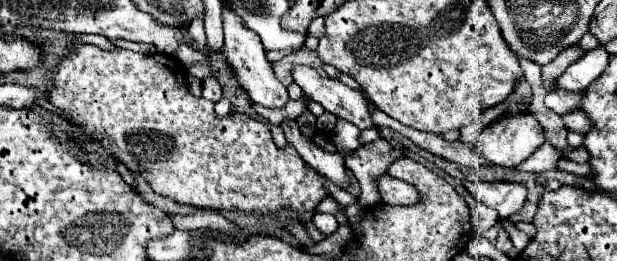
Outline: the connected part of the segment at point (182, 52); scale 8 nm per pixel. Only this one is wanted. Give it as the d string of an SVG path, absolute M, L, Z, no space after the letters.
M186 43L179 45L175 53L173 53L173 57L186 67L195 63L203 63L203 61L207 59L207 55L205 55L205 53L196 51Z

